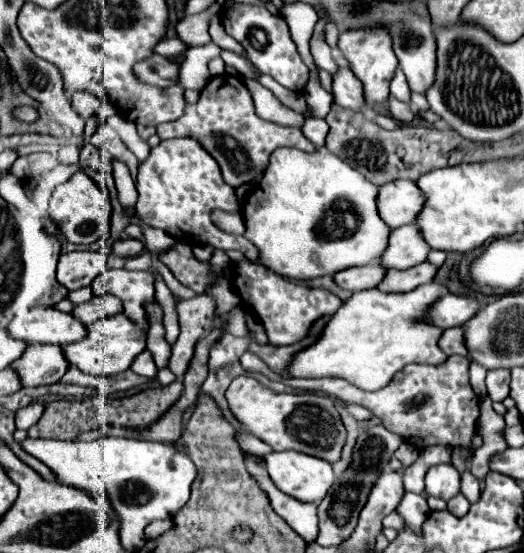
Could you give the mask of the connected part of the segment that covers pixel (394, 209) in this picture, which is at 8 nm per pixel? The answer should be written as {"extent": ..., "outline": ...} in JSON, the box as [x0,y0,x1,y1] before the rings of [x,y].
{"extent":[378,179,426,229],"outline":[[[398,179],[380,187],[380,195],[378,195],[380,217],[392,229],[414,223],[424,203],[426,203],[426,195],[416,185],[416,181]]]}

